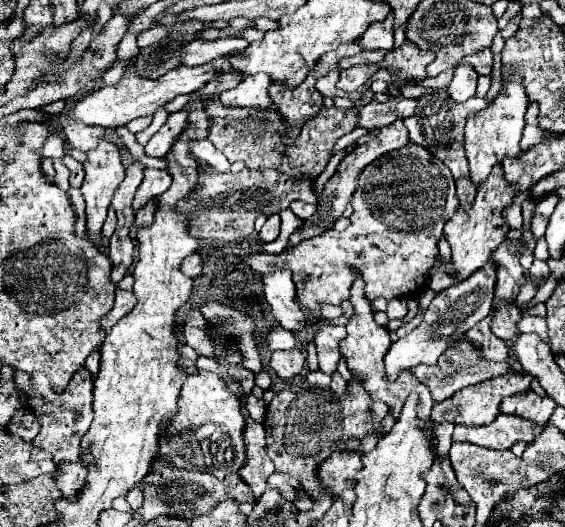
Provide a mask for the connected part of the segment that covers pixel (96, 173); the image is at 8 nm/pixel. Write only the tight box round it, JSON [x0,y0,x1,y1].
[82,138,124,248]

